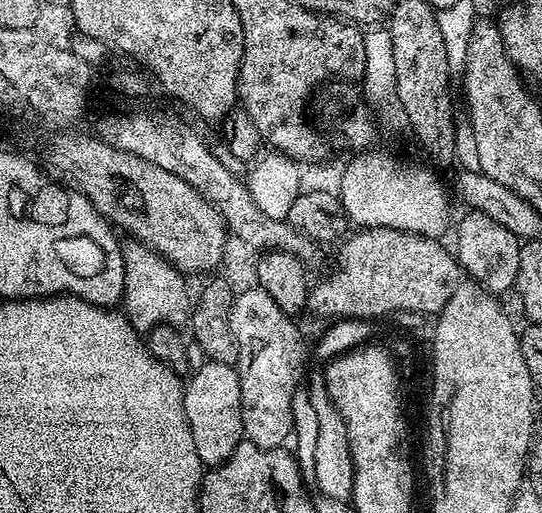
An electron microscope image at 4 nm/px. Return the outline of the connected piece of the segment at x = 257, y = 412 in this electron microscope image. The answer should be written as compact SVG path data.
M258 285L231 299L229 325L239 347L237 370L241 381L243 434L252 447L279 449L294 432L293 395L305 379L307 347L292 316L283 312Z

